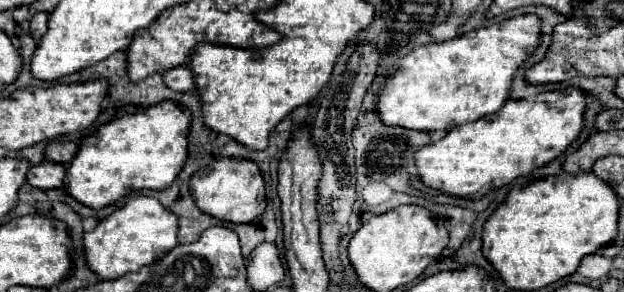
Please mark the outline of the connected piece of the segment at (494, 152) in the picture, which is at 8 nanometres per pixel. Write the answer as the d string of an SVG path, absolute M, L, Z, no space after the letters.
M573 87L563 93L544 92L532 100L508 100L497 113L457 125L439 141L421 147L415 153L419 179L445 195L481 199L487 191L557 159L581 133L583 109L585 93Z

